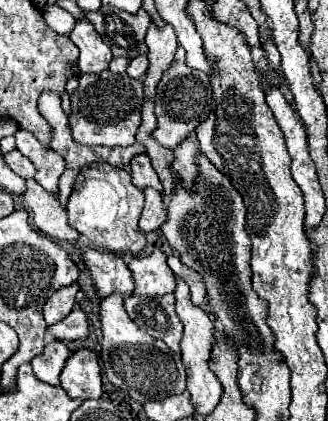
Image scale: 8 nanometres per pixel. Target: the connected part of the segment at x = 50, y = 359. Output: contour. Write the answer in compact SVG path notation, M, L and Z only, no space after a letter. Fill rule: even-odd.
M52 340L52 342L46 342L44 352L38 354L30 364L32 364L38 380L58 386L60 384L60 372L64 368L68 356L70 356L68 346L58 342L58 340Z

